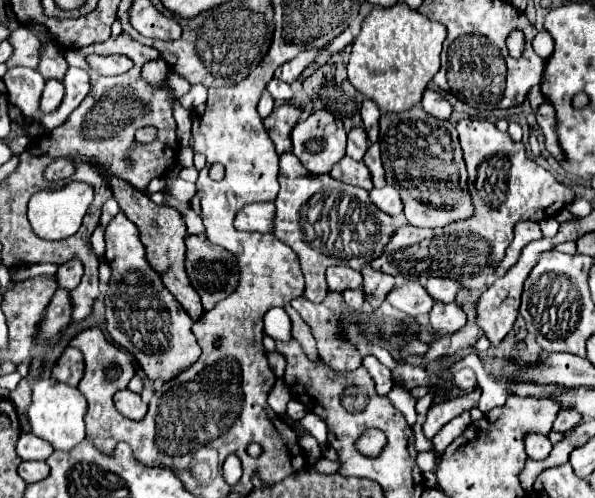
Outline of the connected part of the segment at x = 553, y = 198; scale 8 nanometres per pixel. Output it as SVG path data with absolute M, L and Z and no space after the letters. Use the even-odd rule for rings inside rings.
M466 118L456 124L456 130L468 168L468 188L476 206L474 218L444 228L400 226L384 254L370 262L372 268L406 278L422 274L450 276L460 280L466 288L482 288L504 258L516 222L552 218L574 200L574 192L568 186L556 182L550 172L526 156L522 142L514 142L508 132L500 132L492 122Z

